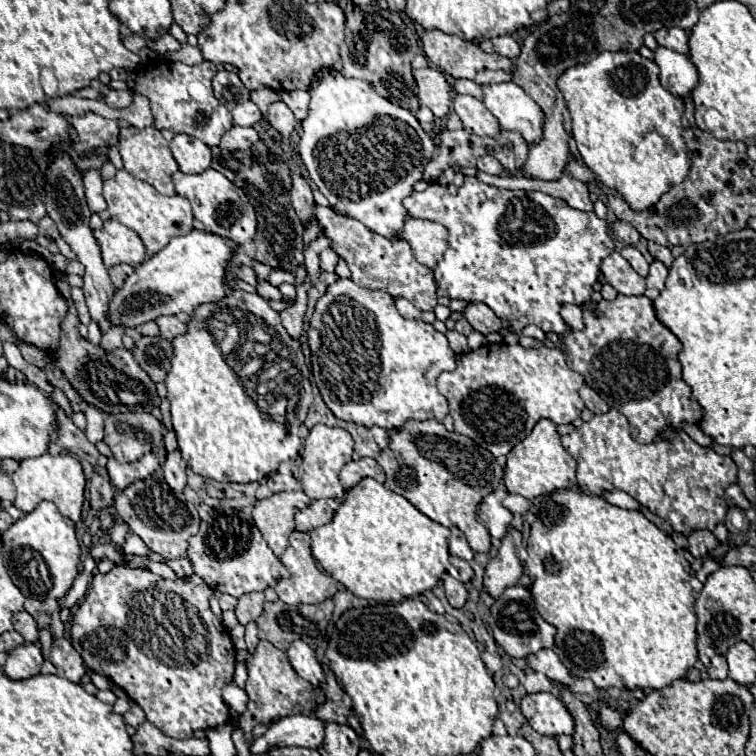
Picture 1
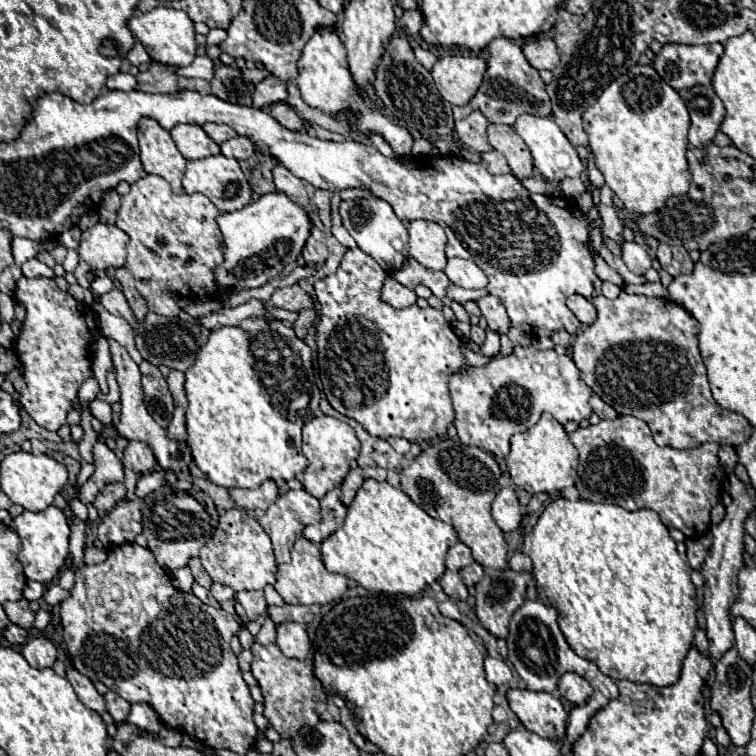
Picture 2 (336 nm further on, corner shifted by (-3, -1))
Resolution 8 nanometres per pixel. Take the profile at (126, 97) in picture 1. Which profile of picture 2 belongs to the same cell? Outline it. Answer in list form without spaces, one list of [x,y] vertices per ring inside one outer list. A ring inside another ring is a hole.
[[[153,63],[145,73],[137,75],[137,89],[145,93],[177,93],[179,79],[175,69]]]

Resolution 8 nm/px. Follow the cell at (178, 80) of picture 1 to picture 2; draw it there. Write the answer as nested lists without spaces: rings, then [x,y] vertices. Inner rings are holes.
[[[207,123],[207,125],[203,125],[203,129],[205,129],[205,133],[207,133],[217,145],[221,145],[223,141],[227,141],[227,139],[231,139],[231,137],[237,137],[237,133],[235,133],[231,127],[227,127],[227,125]]]

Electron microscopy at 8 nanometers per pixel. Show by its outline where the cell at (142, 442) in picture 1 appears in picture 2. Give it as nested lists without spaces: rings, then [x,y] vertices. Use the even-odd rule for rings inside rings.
[[[129,441],[127,449],[123,453],[123,465],[141,475],[141,473],[151,471],[155,467],[155,457],[153,457],[151,449],[145,443]]]

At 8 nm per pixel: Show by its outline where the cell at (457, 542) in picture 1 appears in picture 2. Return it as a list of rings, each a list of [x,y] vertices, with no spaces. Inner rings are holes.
[[[457,541],[453,547],[449,547],[449,551],[447,551],[447,567],[449,569],[459,571],[471,563],[473,563],[473,555],[471,555],[471,549],[467,545]]]

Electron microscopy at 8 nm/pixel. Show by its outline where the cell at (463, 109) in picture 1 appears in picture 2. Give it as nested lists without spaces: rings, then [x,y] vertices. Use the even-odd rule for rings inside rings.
[[[489,125],[489,143],[493,149],[501,151],[513,171],[515,177],[527,179],[533,177],[533,163],[531,163],[531,151],[523,143],[523,139],[513,131],[509,125]]]

